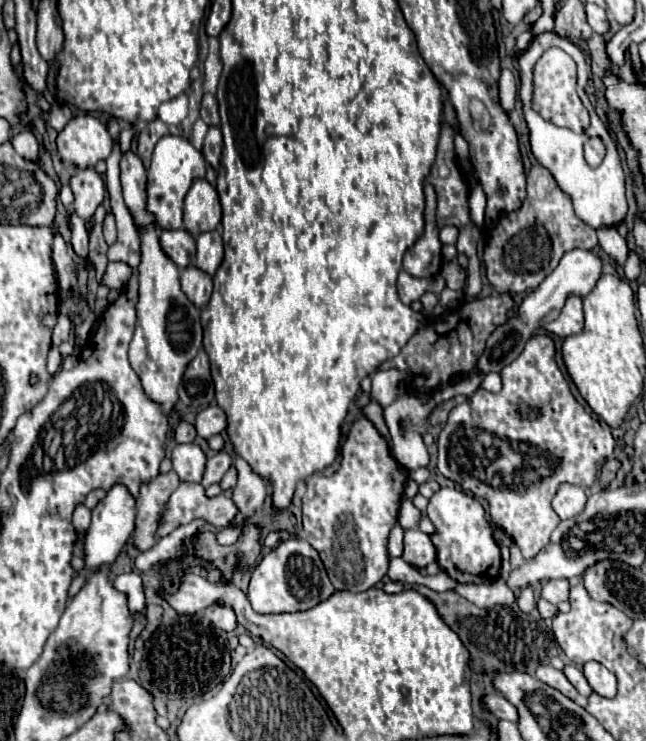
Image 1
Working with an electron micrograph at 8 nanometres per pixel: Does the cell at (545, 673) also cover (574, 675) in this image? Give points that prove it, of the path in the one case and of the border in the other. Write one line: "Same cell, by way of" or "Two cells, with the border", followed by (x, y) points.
Two cells, with the border (563, 671), (565, 673), (565, 676), (567, 677), (567, 680), (569, 680), (569, 682), (571, 682), (571, 684), (583, 696), (588, 697)

